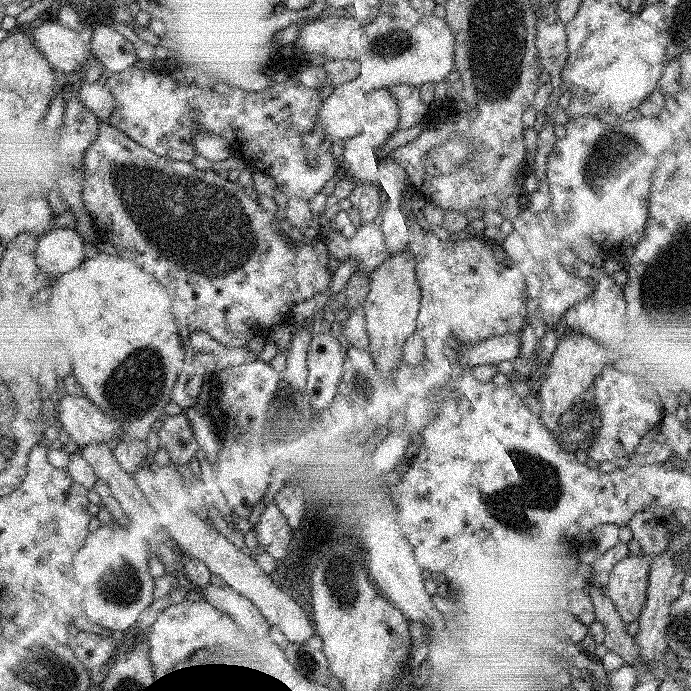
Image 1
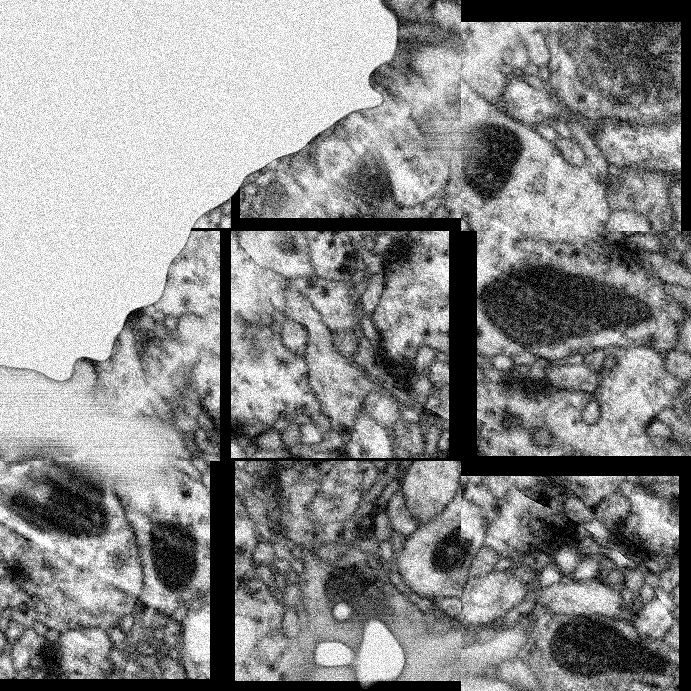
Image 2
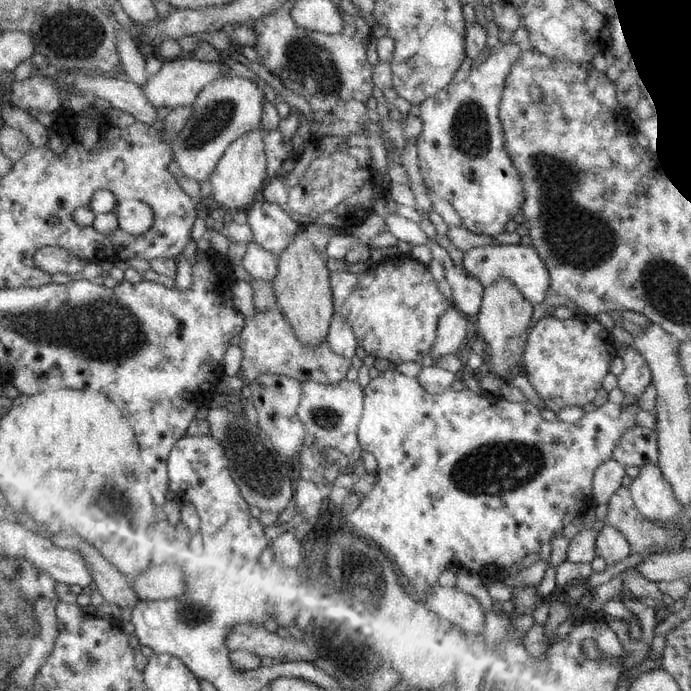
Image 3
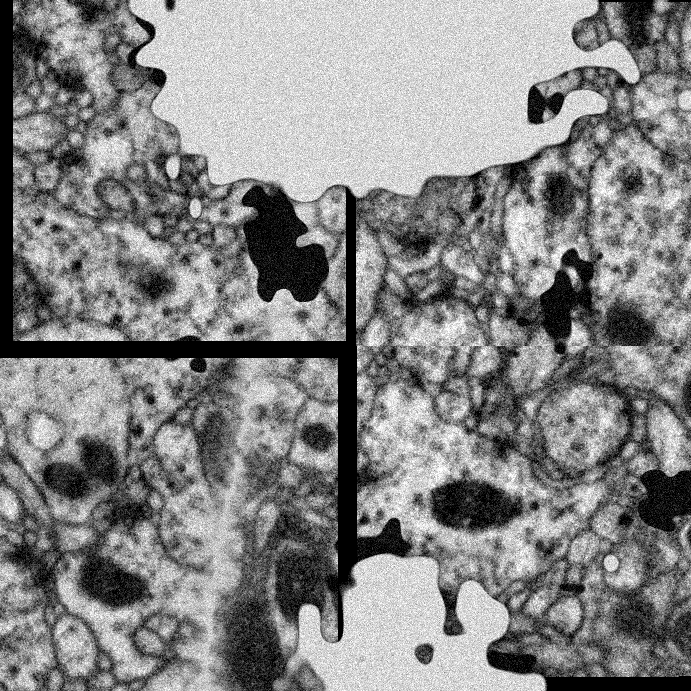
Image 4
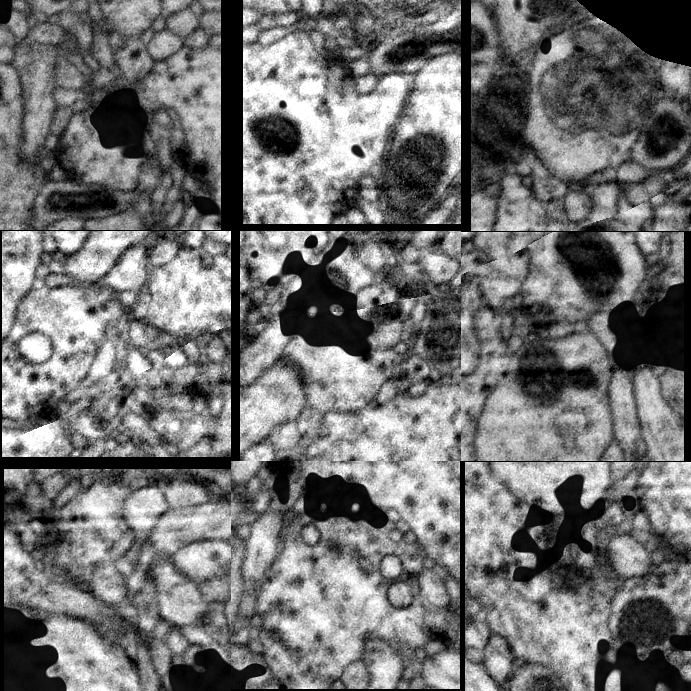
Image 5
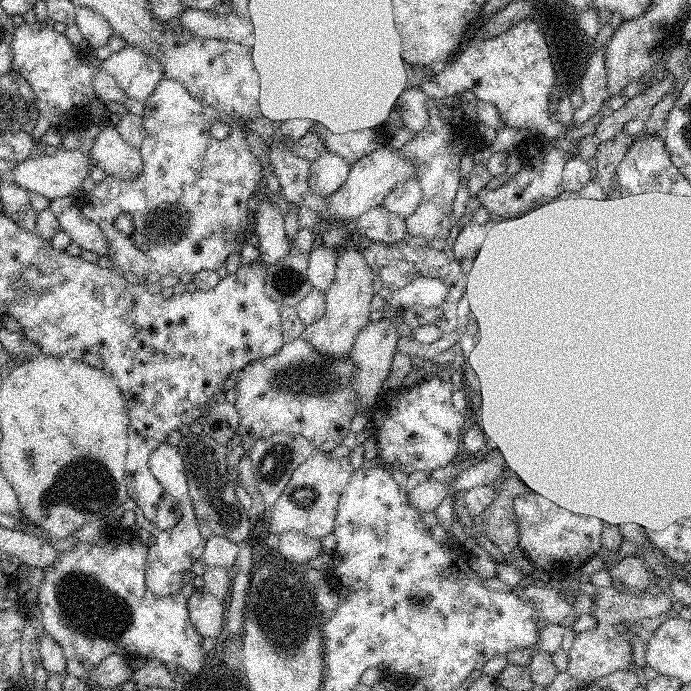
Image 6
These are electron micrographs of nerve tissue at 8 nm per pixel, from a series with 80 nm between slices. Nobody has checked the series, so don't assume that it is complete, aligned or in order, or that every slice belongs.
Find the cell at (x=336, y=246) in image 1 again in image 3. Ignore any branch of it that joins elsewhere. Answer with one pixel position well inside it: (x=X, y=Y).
(x=259, y=264)

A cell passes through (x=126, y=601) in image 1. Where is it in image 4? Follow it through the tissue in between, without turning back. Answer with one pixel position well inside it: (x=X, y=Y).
(x=76, y=650)

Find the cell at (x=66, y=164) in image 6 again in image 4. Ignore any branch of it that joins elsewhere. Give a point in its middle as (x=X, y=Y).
(x=40, y=133)

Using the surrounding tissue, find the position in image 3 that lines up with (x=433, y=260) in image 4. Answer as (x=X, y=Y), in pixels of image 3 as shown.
(x=371, y=233)

